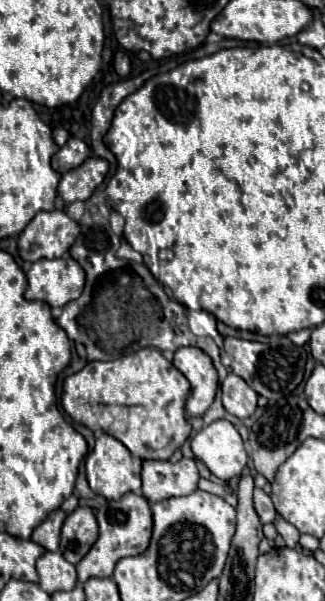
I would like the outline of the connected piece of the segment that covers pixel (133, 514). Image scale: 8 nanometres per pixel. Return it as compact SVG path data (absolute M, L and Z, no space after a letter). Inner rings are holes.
M126 494L118 502L104 502L96 510L96 520L100 524L100 536L98 536L96 544L90 548L90 552L76 564L80 584L84 584L88 578L110 578L112 570L114 570L114 564L120 558L138 556L150 544L152 512L150 512L150 506L148 506L144 496Z

